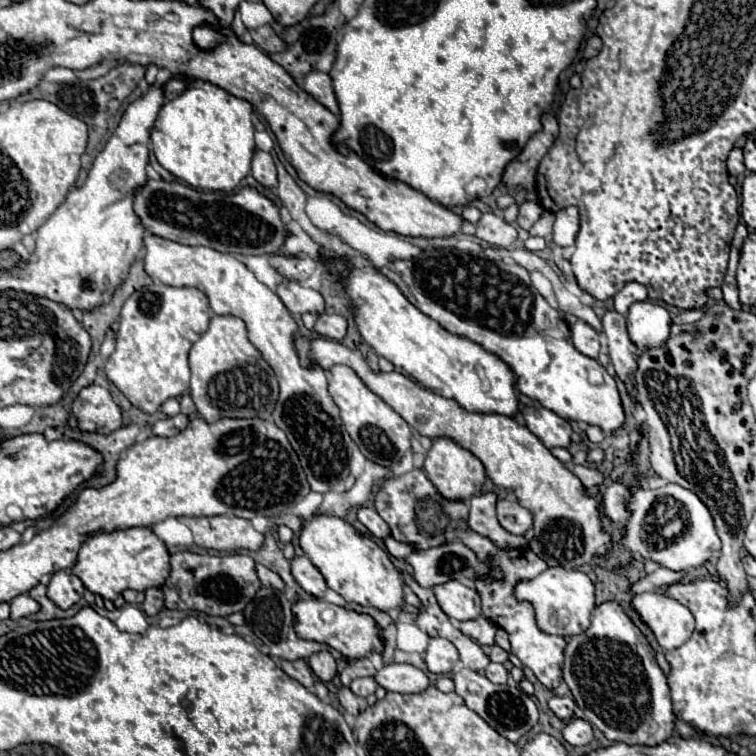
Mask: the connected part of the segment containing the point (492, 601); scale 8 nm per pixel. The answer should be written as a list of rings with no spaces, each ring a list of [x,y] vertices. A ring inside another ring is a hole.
[[[488,542],[488,552],[496,558],[496,574],[498,576],[496,576],[494,582],[476,582],[476,588],[478,588],[478,594],[482,598],[482,606],[484,606],[484,616],[490,618],[496,626],[500,626],[508,632],[512,654],[516,654],[518,660],[534,672],[534,676],[540,680],[540,684],[548,690],[556,690],[562,684],[562,662],[564,662],[566,640],[562,636],[544,634],[536,626],[532,604],[530,602],[520,602],[514,596],[514,588],[520,580],[536,578],[548,566],[530,548],[498,550],[492,542]]]

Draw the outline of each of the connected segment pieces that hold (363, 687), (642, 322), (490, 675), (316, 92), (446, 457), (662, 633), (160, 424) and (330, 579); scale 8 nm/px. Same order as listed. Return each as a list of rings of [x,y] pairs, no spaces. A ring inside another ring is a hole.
[[[356,678],[356,680],[350,684],[350,690],[352,690],[356,696],[362,696],[362,698],[374,694],[376,688],[378,688],[378,684],[376,684],[374,678]]]
[[[644,300],[634,302],[626,316],[628,334],[640,348],[660,348],[668,340],[672,316],[666,308]]]
[[[490,662],[490,664],[486,666],[486,678],[488,678],[490,682],[494,682],[494,684],[506,684],[508,672],[506,672],[506,668],[504,668],[502,664]]]
[[[312,70],[306,78],[304,78],[304,90],[316,98],[324,108],[328,108],[332,114],[338,116],[338,102],[336,102],[336,96],[334,96],[334,90],[332,90],[332,78],[324,72],[318,72],[318,70]]]
[[[438,438],[438,440],[432,442],[432,448],[428,450],[424,468],[426,468],[426,472],[428,472],[430,482],[436,486],[438,494],[440,494],[442,498],[448,498],[448,500],[460,500],[460,502],[464,502],[464,500],[468,500],[470,496],[480,494],[482,484],[484,484],[484,480],[486,480],[482,462],[480,462],[472,452],[464,450],[462,446],[458,446],[458,444],[452,442],[450,438]]]
[[[652,590],[634,596],[632,606],[638,610],[640,618],[652,628],[658,644],[664,650],[674,650],[692,636],[692,612],[674,598]]]
[[[180,416],[178,418],[164,418],[164,420],[158,420],[154,424],[152,432],[156,436],[172,436],[172,434],[178,434],[184,426],[188,426],[188,418],[186,416],[182,416],[182,420],[180,420]]]
[[[318,514],[302,528],[300,546],[322,572],[326,584],[344,600],[360,606],[374,606],[382,612],[404,606],[404,578],[400,570],[390,562],[386,550],[382,550],[374,540],[364,538],[364,534],[360,534],[350,522]]]

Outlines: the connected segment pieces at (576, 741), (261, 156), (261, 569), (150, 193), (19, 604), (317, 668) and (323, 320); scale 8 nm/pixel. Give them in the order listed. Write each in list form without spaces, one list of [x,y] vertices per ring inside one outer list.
[[[572,718],[570,722],[566,722],[562,734],[564,734],[564,740],[570,742],[572,746],[586,746],[594,740],[592,726],[580,718]]]
[[[256,152],[252,158],[252,176],[256,178],[258,184],[262,184],[264,188],[276,188],[276,166],[274,160],[268,152]]]
[[[260,564],[256,568],[258,568],[258,578],[260,578],[262,586],[284,590],[284,582],[282,582],[282,578],[276,572],[272,572],[272,570],[268,570],[266,566],[260,566]]]
[[[148,180],[148,184],[136,194],[134,210],[144,228],[160,238],[188,246],[208,246],[234,256],[274,254],[286,240],[278,208],[254,188],[242,188],[238,194],[226,194],[192,188],[182,182]]]
[[[20,594],[20,596],[16,596],[12,602],[10,602],[10,608],[12,608],[12,620],[20,620],[20,618],[24,618],[24,616],[32,616],[32,614],[36,614],[38,610],[40,610],[40,604],[34,600],[34,598],[30,598],[28,594]]]
[[[320,650],[320,652],[312,654],[312,656],[308,658],[308,664],[310,664],[312,672],[314,672],[322,682],[330,682],[330,680],[336,676],[336,672],[338,672],[338,670],[336,670],[338,664],[336,664],[334,656],[332,656],[328,650]]]
[[[322,314],[322,316],[318,316],[314,330],[326,338],[342,340],[348,330],[348,320],[338,314]]]

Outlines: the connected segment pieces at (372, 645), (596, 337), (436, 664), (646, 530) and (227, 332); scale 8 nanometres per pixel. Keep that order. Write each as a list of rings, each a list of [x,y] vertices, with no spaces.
[[[316,598],[296,602],[292,606],[292,614],[294,614],[294,630],[300,638],[328,644],[336,648],[340,654],[344,654],[346,658],[364,658],[370,652],[382,650],[382,640],[378,638],[380,630],[376,622],[366,614],[358,614],[354,610],[346,610],[346,608],[328,604],[324,600],[316,600]]]
[[[576,322],[574,326],[570,326],[570,334],[572,334],[572,344],[576,346],[576,350],[580,350],[584,356],[590,358],[598,358],[600,352],[600,334],[596,330],[592,330],[586,322]]]
[[[432,638],[428,650],[422,654],[426,666],[434,674],[450,674],[460,666],[458,650],[446,638]]]
[[[666,484],[658,490],[632,488],[632,502],[628,508],[632,510],[632,518],[626,524],[624,546],[644,558],[656,560],[670,570],[690,570],[720,552],[722,544],[716,534],[714,518],[692,490],[678,484]]]
[[[212,316],[208,332],[192,344],[190,356],[190,396],[208,424],[220,418],[260,418],[270,420],[278,400],[278,382],[274,370],[252,346],[246,336],[244,320],[236,316]]]

